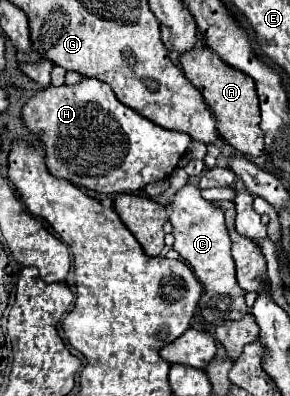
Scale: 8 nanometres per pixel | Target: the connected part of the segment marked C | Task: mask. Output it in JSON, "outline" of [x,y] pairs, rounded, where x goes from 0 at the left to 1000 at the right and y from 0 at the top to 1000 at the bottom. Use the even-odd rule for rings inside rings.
{"outline":[[[638,465],[603,490],[597,515],[583,520],[583,556],[597,566],[603,596],[597,631],[624,641],[631,662],[666,682],[666,692],[707,727],[707,742],[686,758],[700,808],[714,818],[755,823],[783,808],[831,808],[845,793],[859,793],[859,778],[845,768],[845,732],[831,732],[810,702],[810,662],[797,652],[797,606],[776,576],[769,535],[714,510],[679,470]]]}

